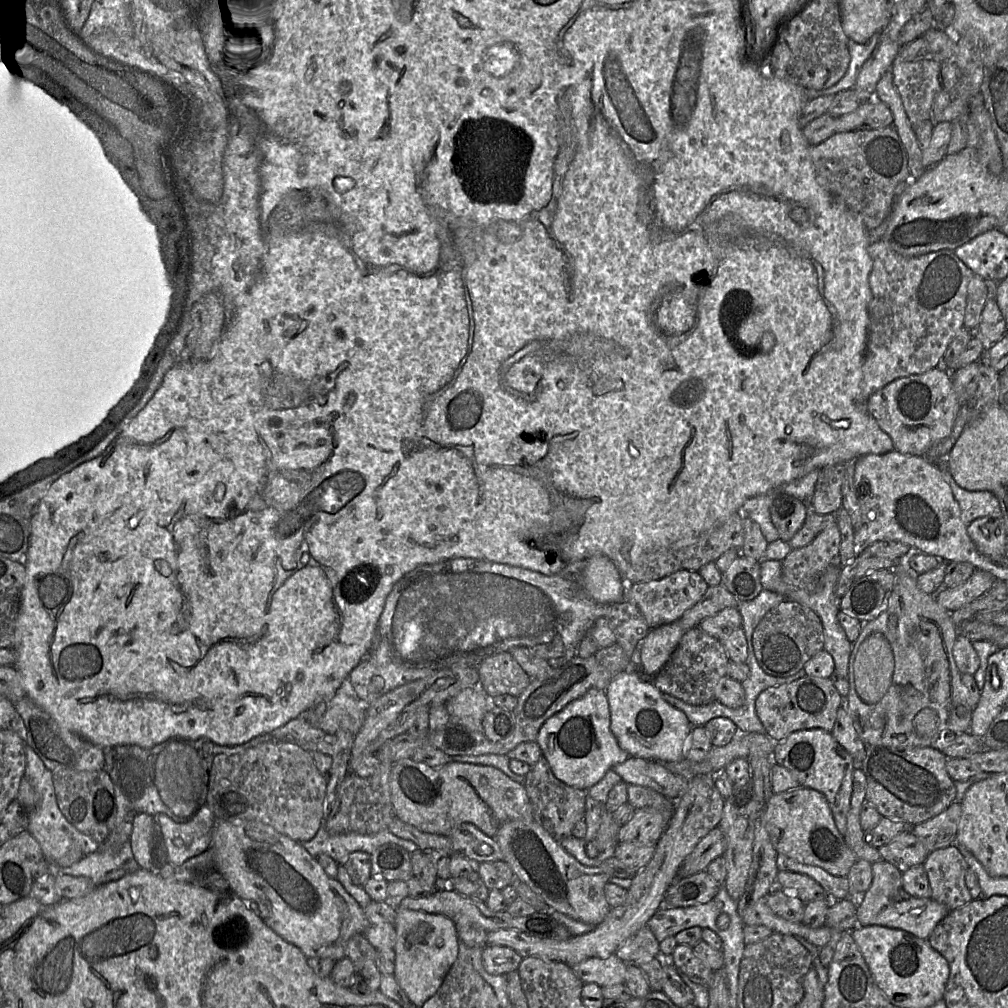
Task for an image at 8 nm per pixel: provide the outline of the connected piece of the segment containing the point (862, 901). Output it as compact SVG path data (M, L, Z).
M884 860L871 864L872 883L858 898L858 926L881 925L901 929L922 939L928 939L936 925L951 911L931 897L919 898L907 893L902 885L902 872Z

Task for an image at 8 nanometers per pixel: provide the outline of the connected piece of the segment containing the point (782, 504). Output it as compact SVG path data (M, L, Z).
M777 494L770 506L770 517L779 538L788 542L804 524L808 507L788 494Z

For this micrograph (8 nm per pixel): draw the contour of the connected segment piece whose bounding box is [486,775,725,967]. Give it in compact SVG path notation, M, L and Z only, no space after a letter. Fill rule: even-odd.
M701 775L688 779L686 791L674 802L675 813L658 840L652 859L631 879L625 903L612 908L594 930L582 935L573 935L565 941L542 940L518 930L497 930L487 933L486 944L509 947L523 958L562 962L569 967L589 958L605 959L614 954L626 939L647 924L659 908L667 908L664 907L667 890L676 879L685 858L703 837L718 827L723 816L725 799L715 786L714 775Z

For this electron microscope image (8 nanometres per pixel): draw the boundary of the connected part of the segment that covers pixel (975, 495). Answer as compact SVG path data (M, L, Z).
M933 463L940 469L945 481L950 485L952 494L961 509L961 516L966 524L983 517L1002 517L1002 510L997 497L989 491L969 491L960 487L946 463Z

